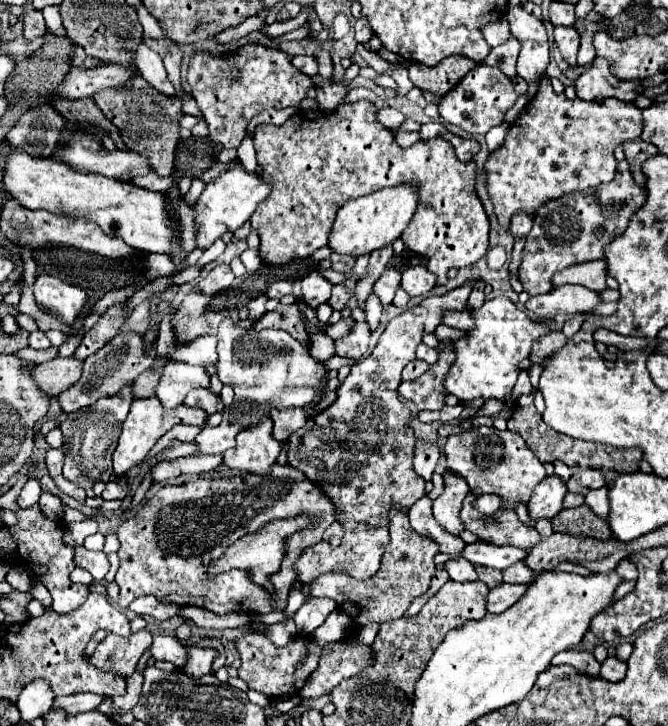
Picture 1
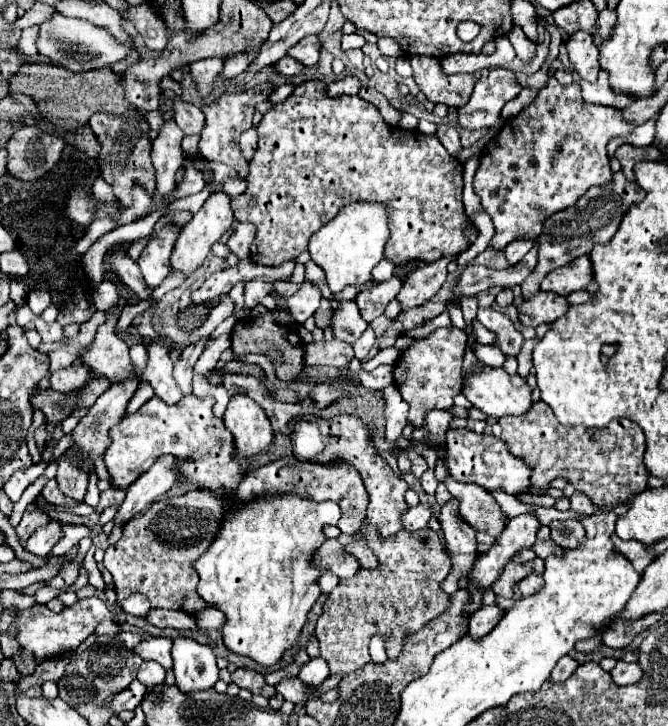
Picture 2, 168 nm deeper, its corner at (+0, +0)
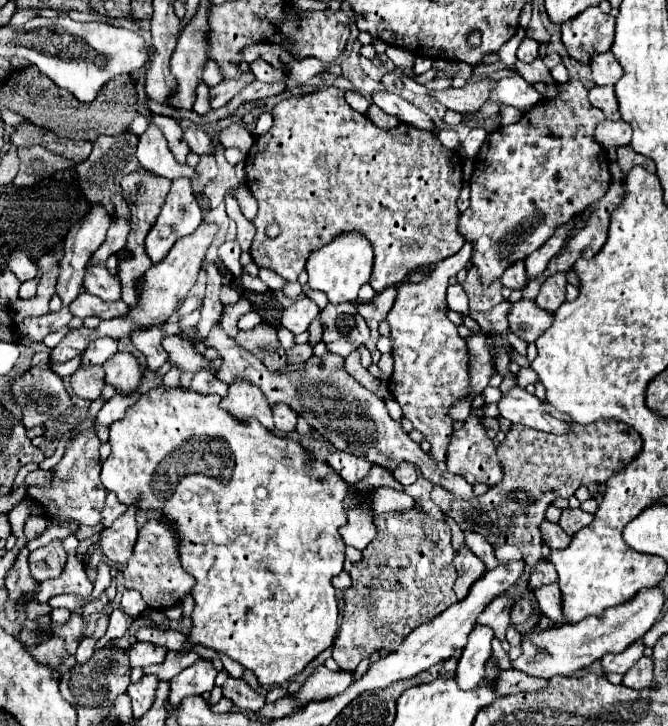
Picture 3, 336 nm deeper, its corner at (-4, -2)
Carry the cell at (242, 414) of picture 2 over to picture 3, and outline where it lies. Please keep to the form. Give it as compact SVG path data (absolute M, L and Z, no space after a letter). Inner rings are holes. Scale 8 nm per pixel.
M234 380L230 384L228 396L220 402L222 410L226 410L230 416L238 418L240 422L248 422L250 418L258 418L262 426L268 430L276 430L274 418L272 418L272 408L266 402L266 396L262 390L246 380Z

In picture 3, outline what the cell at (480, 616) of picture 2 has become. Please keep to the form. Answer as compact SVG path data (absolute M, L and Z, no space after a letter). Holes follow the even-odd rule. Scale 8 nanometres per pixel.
M476 626L470 632L468 644L458 660L458 670L456 670L458 672L456 680L458 680L458 686L462 686L462 690L470 690L482 680L484 664L492 652L492 646L490 646L492 638L494 638L494 632L490 626Z

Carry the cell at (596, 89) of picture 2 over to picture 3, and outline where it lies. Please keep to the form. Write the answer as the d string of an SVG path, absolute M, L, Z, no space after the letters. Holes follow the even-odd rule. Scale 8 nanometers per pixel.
M594 86L590 88L590 102L598 106L608 120L620 120L618 100L614 94L614 86Z

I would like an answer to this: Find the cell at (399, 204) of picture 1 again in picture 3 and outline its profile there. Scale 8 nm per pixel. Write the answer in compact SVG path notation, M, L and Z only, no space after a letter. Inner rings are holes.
M338 234L332 242L326 246L312 250L306 262L306 272L310 276L308 284L314 290L322 290L332 304L340 302L356 302L358 290L362 284L370 280L374 266L374 252L370 246L370 240L362 234Z

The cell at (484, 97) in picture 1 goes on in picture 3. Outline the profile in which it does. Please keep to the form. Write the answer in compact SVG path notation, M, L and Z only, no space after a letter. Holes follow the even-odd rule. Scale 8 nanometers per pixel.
M512 70L510 76L496 82L494 90L490 90L490 104L498 106L516 106L518 110L526 112L534 104L538 104L542 96L518 74L518 70Z

